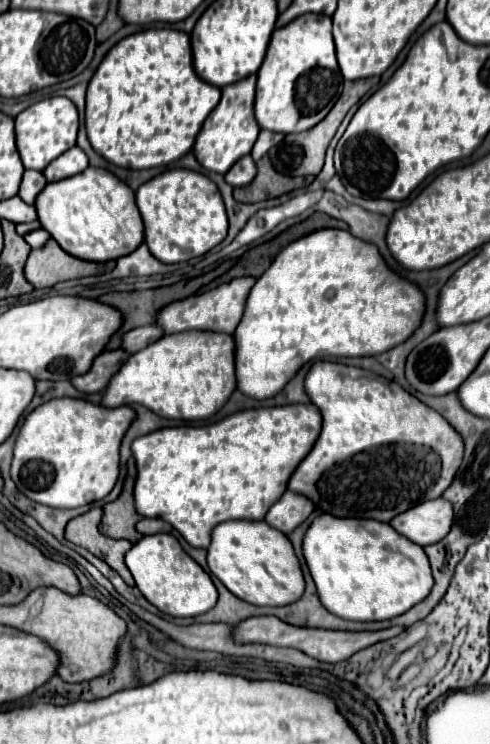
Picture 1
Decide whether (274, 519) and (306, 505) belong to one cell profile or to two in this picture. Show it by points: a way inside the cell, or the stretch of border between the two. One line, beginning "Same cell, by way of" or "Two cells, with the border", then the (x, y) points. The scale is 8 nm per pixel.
Same cell, by way of (287, 506)

